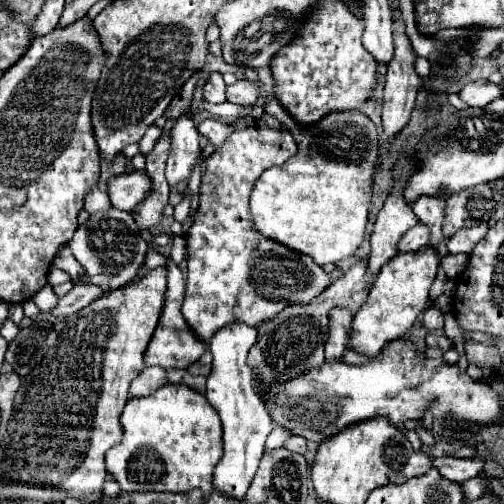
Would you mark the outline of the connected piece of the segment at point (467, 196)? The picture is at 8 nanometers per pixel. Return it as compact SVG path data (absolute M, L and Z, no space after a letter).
M478 184L450 196L444 208L444 224L442 224L444 236L450 238L460 228L472 228L490 222L494 208L496 208L496 200L488 184Z

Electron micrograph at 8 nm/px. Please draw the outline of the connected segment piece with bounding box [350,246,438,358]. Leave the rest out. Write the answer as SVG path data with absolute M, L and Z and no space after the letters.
M424 246L416 252L406 252L394 256L394 260L382 266L376 282L370 288L366 304L358 308L350 328L350 350L374 358L386 346L386 342L404 336L416 318L424 312L428 304L428 292L438 272L438 254L436 250Z

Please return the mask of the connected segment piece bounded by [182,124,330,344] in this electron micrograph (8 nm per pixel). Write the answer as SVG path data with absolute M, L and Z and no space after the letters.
M254 124L244 130L234 130L222 146L218 146L206 158L206 170L200 184L200 206L194 218L194 224L188 232L188 272L186 272L186 294L182 304L182 316L198 340L210 342L210 338L234 322L244 322L256 326L262 320L274 318L282 308L290 304L308 304L312 302L328 284L330 276L310 258L288 250L286 246L266 240L262 234L254 232L250 226L248 200L254 182L260 174L272 166L284 164L298 152L298 146L290 130L274 130L266 124Z

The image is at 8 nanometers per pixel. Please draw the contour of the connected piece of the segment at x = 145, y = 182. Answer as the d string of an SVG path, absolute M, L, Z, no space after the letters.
M146 172L120 174L120 176L114 176L108 180L110 204L116 210L130 212L146 198L148 192L150 192L150 180L148 180Z

